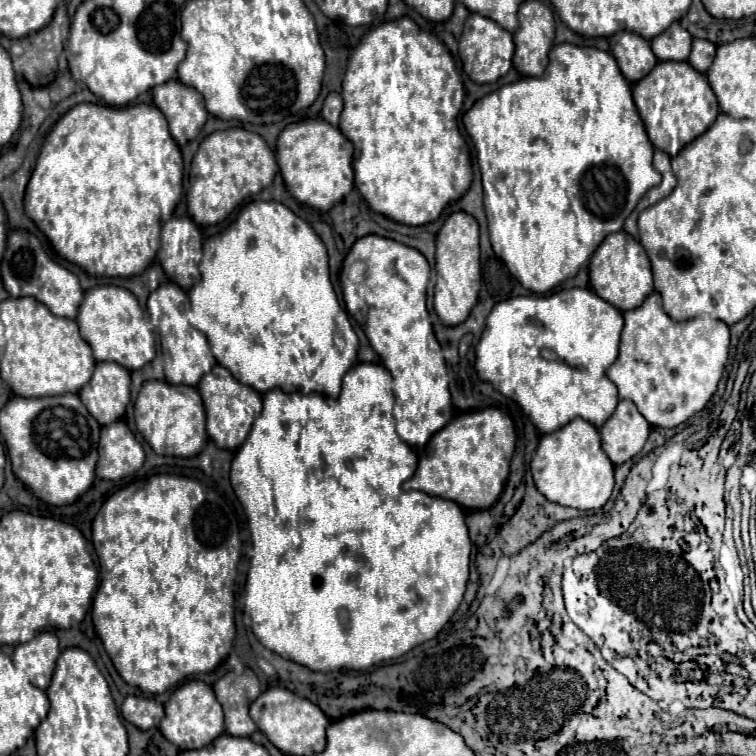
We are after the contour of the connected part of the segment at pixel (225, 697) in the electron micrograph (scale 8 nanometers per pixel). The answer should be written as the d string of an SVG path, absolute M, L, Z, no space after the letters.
M252 669L244 673L228 671L214 683L214 693L224 709L226 733L234 737L250 737L256 731L254 721L248 715L250 703L260 695L260 683Z

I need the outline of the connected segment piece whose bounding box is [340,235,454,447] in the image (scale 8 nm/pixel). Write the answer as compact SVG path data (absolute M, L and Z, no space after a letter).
M380 235L356 239L348 251L340 281L349 314L366 311L366 335L394 379L396 431L410 447L422 447L454 417L450 397L450 365L442 355L426 309L430 265L426 257L408 245Z

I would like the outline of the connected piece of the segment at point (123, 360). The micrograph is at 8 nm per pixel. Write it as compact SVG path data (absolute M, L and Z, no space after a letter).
M96 285L88 289L76 321L82 337L90 343L96 361L114 361L134 371L150 363L156 355L154 331L146 321L138 299L128 289L116 285Z

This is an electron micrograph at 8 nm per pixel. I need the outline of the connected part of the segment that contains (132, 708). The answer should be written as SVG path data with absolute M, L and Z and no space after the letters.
M128 695L120 707L122 717L140 727L140 729L152 729L160 723L164 717L164 707L152 697L138 697L138 695Z

